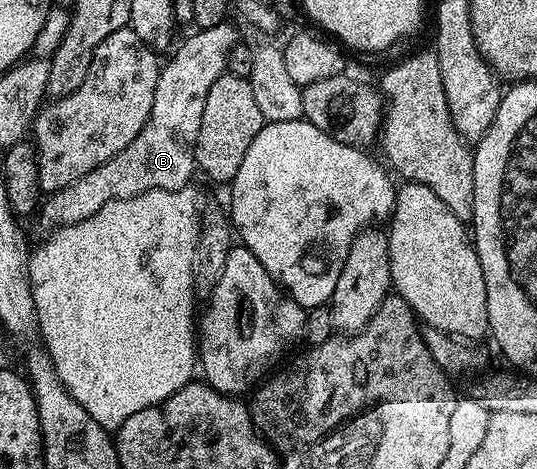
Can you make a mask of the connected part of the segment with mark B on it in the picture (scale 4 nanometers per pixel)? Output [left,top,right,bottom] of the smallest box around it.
[38,21,238,229]

